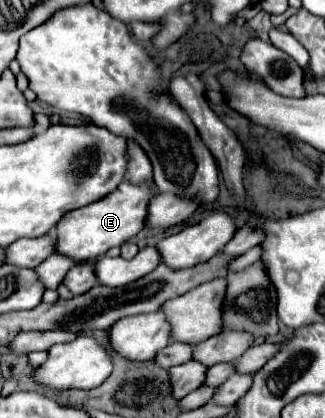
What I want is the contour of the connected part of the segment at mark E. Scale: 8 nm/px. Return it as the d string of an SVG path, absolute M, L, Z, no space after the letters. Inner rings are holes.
M121 182L121 186L109 192L105 198L65 214L65 218L55 226L55 236L59 238L57 250L63 250L63 254L71 254L71 258L75 258L77 262L97 260L109 248L121 246L123 242L131 240L145 228L147 214L149 214L147 208L149 208L151 198L153 198L151 184Z

